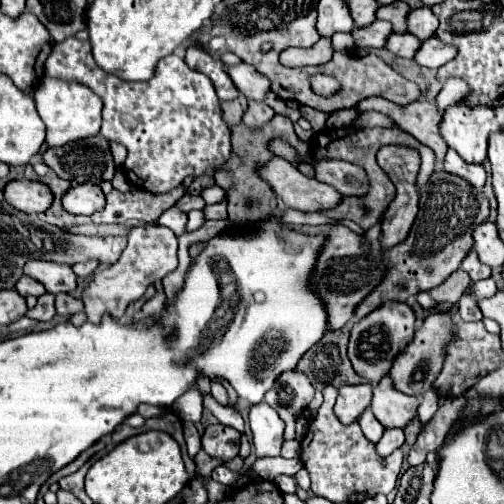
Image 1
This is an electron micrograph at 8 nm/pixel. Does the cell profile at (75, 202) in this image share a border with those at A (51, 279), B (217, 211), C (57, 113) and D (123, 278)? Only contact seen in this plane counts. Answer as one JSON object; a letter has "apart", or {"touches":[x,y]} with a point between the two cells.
{"A":"apart","B":"apart","C":"apart","D":"apart"}

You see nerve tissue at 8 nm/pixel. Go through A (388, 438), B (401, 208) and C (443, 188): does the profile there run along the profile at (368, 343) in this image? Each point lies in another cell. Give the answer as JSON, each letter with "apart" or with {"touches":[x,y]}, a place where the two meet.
{"A":"apart","B":"apart","C":{"touches":[377,307]}}

